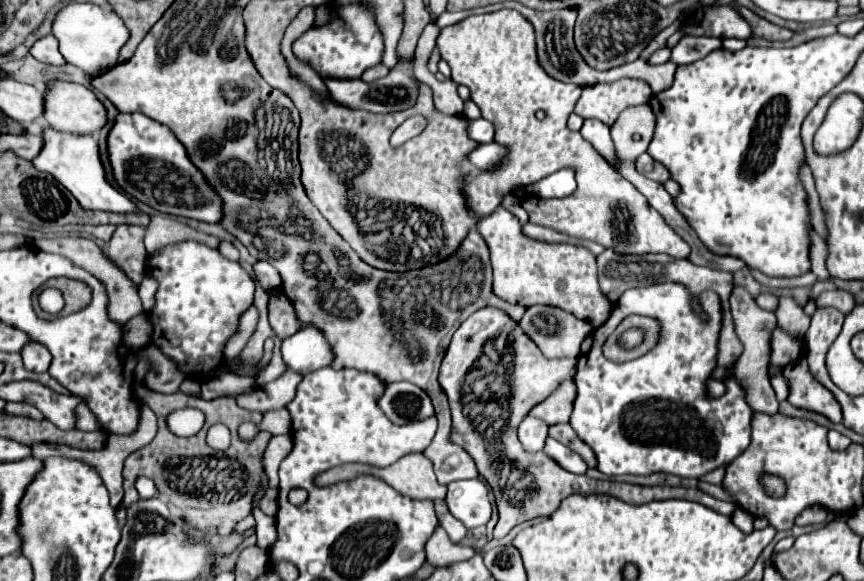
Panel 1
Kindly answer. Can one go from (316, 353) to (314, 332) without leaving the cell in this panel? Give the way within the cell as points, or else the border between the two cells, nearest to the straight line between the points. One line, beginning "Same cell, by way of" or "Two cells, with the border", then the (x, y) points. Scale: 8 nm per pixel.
Same cell, by way of (311, 343)

